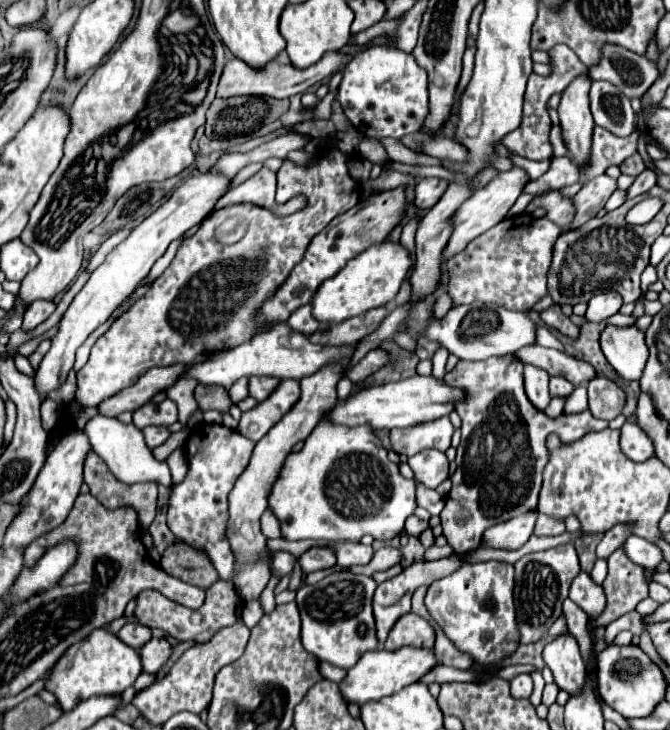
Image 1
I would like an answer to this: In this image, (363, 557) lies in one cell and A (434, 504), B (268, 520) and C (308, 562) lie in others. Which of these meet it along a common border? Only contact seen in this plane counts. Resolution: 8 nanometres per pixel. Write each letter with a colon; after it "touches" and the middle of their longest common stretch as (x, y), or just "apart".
A: apart
B: apart
C: touches (335, 553)

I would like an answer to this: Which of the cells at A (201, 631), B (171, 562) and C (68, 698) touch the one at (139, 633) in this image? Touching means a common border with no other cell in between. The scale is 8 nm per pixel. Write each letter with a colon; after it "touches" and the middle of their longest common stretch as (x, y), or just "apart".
A: touches (145, 625)
B: apart
C: touches (126, 643)

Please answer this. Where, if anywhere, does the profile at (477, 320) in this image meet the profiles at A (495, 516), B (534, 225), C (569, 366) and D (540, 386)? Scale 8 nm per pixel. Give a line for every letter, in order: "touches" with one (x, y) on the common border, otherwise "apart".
A: touches (486, 359)
B: touches (493, 303)
C: touches (524, 347)
D: apart

